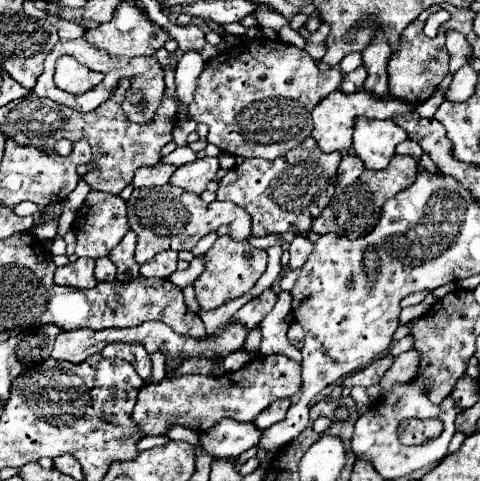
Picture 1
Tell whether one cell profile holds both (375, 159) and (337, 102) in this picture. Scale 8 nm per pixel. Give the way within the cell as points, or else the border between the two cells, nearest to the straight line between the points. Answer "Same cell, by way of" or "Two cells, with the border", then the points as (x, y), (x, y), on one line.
Two cells, with the border (353, 147), (353, 132), (357, 118), (367, 117), (379, 120), (390, 119)

